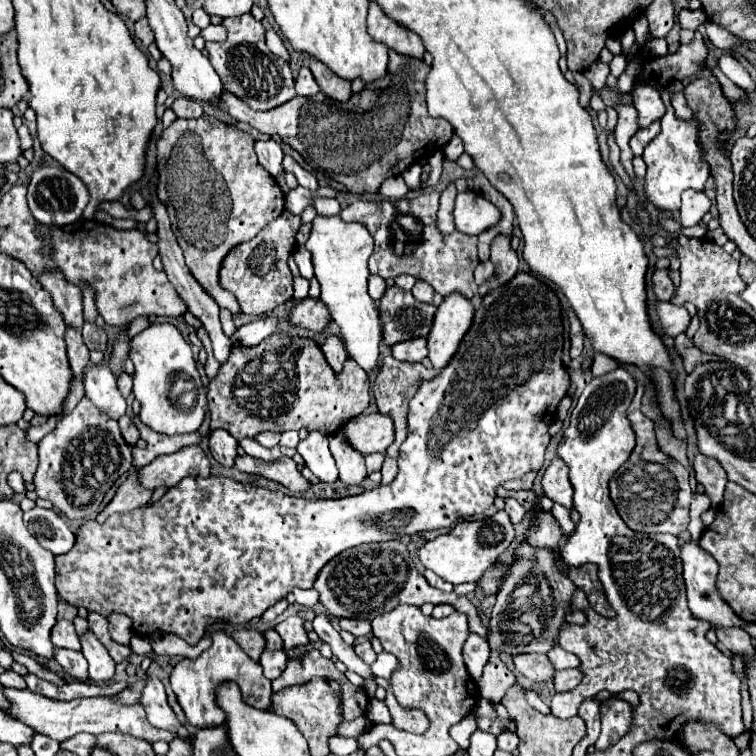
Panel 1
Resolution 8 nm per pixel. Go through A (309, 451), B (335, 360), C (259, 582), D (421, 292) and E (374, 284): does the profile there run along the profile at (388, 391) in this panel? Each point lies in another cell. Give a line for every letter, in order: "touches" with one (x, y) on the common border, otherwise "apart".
A: apart
B: apart
C: touches (408, 410)
D: apart
E: apart

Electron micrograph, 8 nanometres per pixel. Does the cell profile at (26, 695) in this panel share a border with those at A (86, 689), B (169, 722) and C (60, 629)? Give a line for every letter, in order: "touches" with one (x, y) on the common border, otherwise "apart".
A: touches (85, 697)
B: touches (152, 724)
C: apart

